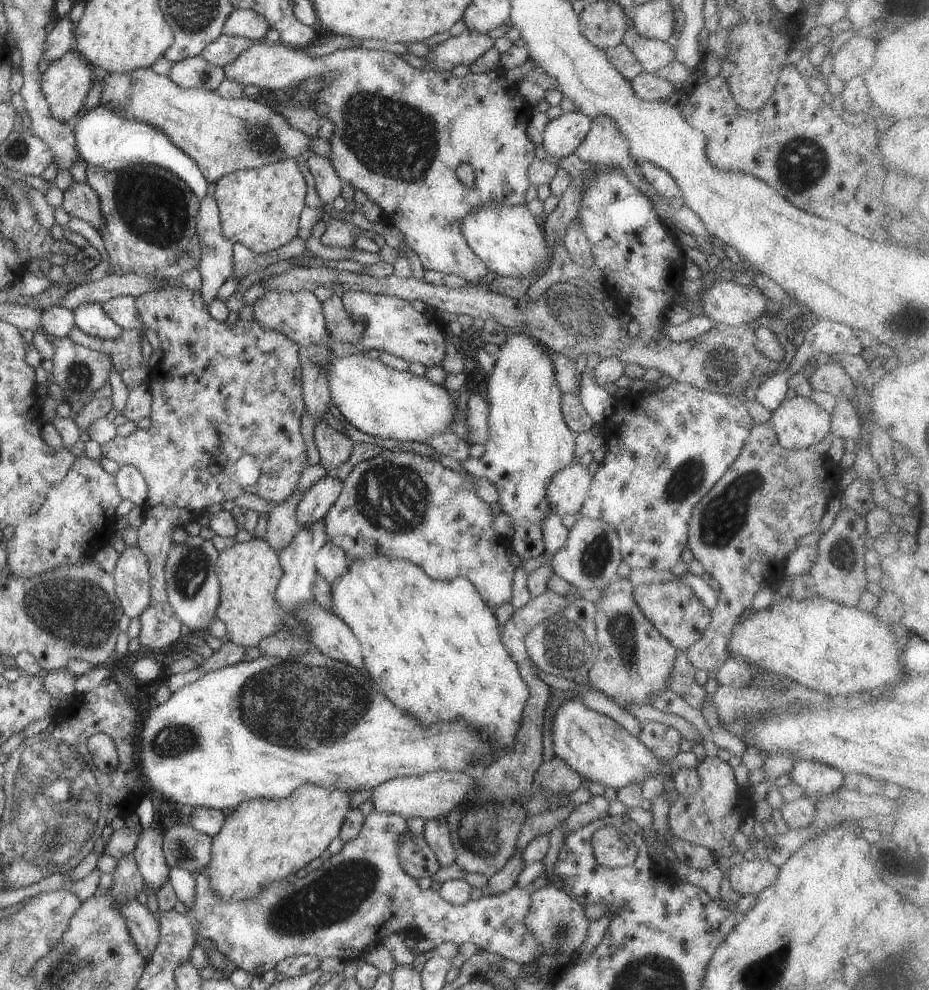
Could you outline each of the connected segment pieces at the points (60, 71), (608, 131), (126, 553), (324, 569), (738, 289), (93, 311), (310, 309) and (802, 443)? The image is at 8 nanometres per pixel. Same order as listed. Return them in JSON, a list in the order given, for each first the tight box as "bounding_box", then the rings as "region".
[{"bounding_box":[41,50,92,124],"region":[[[68,50],[62,58],[51,62],[41,74],[42,92],[48,101],[52,117],[71,124],[82,110],[82,102],[92,87],[90,64],[78,50]]]},{"bounding_box":[573,114,631,164],"region":[[[606,114],[591,119],[590,132],[573,153],[590,164],[624,164],[631,155],[630,144],[620,126]]]},{"bounding_box":[113,546,152,617],"region":[[[127,546],[119,555],[113,577],[123,614],[139,617],[152,602],[151,576],[146,554],[136,546]]]},{"bounding_box":[314,542,350,585],"region":[[[326,542],[316,553],[314,560],[316,560],[317,574],[320,574],[330,585],[334,584],[336,580],[340,580],[348,572],[350,561],[346,552],[332,542]]]},{"bounding_box":[702,279,765,326],"region":[[[716,279],[702,294],[704,313],[718,324],[740,326],[765,316],[765,299],[756,286]]]},{"bounding_box":[74,303,124,339],"region":[[[90,303],[74,310],[74,326],[82,332],[102,339],[115,339],[124,332],[121,326],[109,318],[103,304]]]},{"bounding_box":[253,290,334,347],"region":[[[306,290],[298,292],[267,291],[253,305],[254,316],[262,328],[270,328],[270,330],[280,332],[301,347],[310,346],[310,344],[324,344],[326,346],[326,344],[334,342],[334,338],[330,338],[330,332],[326,328],[323,303],[318,301],[313,292]]]},{"bounding_box":[769,395,831,450],"region":[[[797,395],[794,398],[785,398],[780,406],[771,410],[769,424],[772,424],[780,446],[786,450],[811,449],[830,433],[831,413],[820,408],[813,400],[810,400],[810,397]]]}]

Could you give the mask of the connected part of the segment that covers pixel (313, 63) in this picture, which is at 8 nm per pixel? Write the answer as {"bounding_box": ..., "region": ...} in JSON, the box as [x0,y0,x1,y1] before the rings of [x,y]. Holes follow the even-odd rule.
{"bounding_box":[223,41,536,284],"region":[[[252,41],[252,46],[246,48],[232,64],[226,64],[223,67],[225,78],[236,80],[242,86],[250,86],[254,84],[261,88],[261,91],[284,90],[284,92],[292,92],[296,88],[300,88],[300,84],[308,82],[310,78],[320,80],[326,78],[328,74],[334,74],[334,80],[330,84],[324,84],[322,90],[318,90],[312,96],[312,102],[317,111],[322,116],[328,118],[328,122],[334,126],[334,134],[330,138],[330,154],[333,153],[333,167],[336,169],[338,176],[344,183],[352,184],[356,189],[362,190],[367,198],[376,202],[382,209],[382,221],[400,231],[400,236],[404,238],[404,242],[418,254],[423,268],[426,272],[438,272],[444,276],[458,276],[468,283],[481,284],[486,282],[492,275],[486,266],[486,263],[474,254],[474,251],[468,246],[466,238],[462,236],[462,222],[468,214],[476,212],[478,206],[484,204],[506,204],[506,206],[514,206],[514,204],[523,204],[526,200],[526,190],[531,185],[528,180],[528,168],[534,160],[536,152],[534,152],[535,144],[527,134],[531,110],[527,102],[520,96],[518,92],[519,83],[510,82],[500,66],[492,68],[486,73],[473,74],[467,73],[462,78],[455,78],[451,72],[436,72],[435,70],[418,69],[410,66],[404,61],[398,53],[381,51],[379,49],[366,49],[362,47],[338,49],[331,54],[319,58],[311,58],[308,54],[301,54],[297,48],[286,48],[281,42],[272,43],[267,41]],[[467,163],[472,166],[475,174],[475,184],[472,188],[468,188],[466,184],[462,184],[456,174],[456,170],[460,164]]]}

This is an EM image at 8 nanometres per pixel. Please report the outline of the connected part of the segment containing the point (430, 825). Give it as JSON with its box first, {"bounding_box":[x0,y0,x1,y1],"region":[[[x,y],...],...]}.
{"bounding_box":[424,816,455,867],"region":[[[440,816],[427,820],[424,832],[426,842],[436,854],[440,867],[450,866],[455,861],[454,845],[446,819],[447,816]]]}

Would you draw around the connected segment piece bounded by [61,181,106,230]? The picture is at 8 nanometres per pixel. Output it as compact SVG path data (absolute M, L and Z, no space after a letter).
M74 181L63 192L61 206L71 217L82 218L97 230L106 224L100 210L100 197L87 182Z

